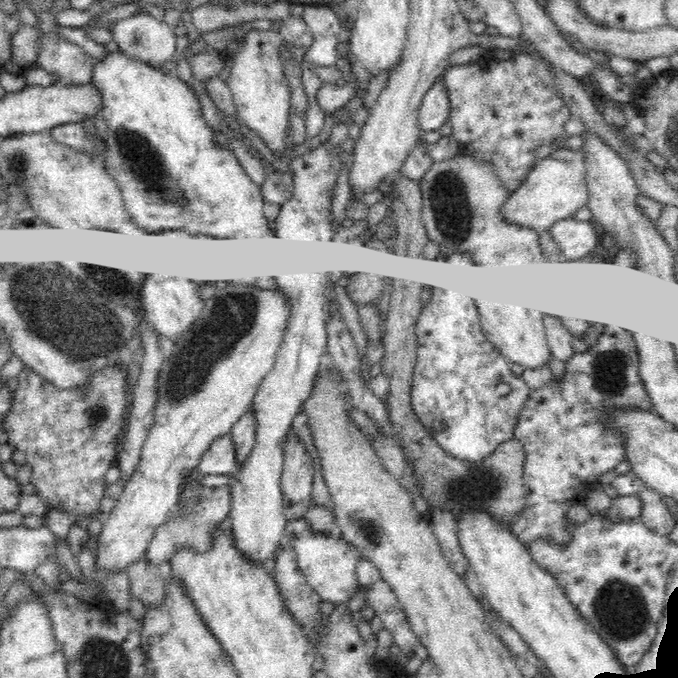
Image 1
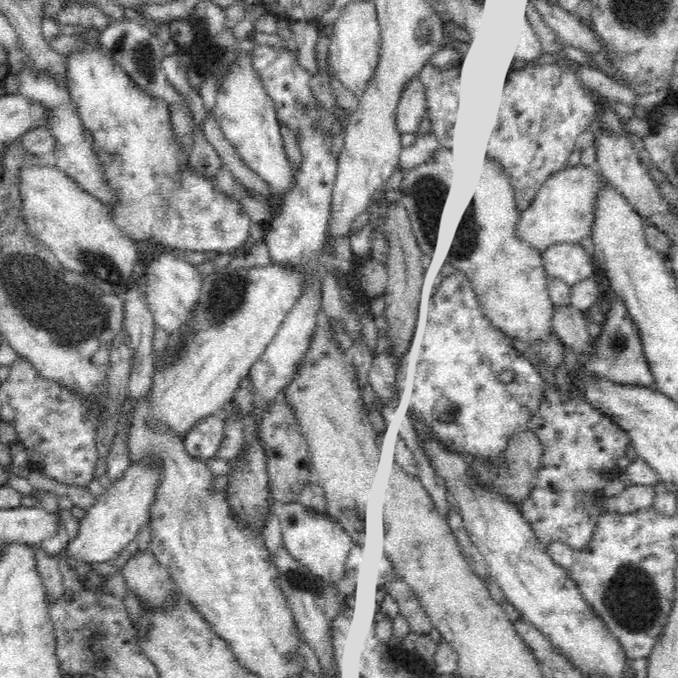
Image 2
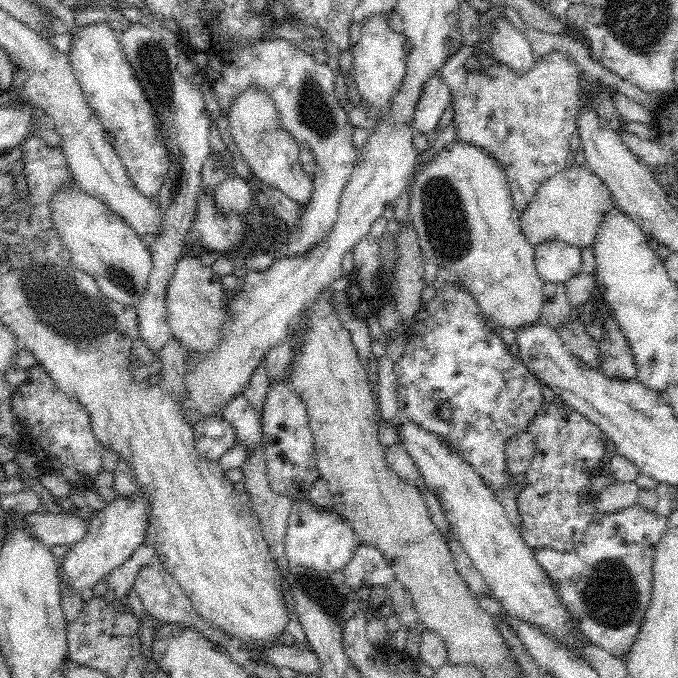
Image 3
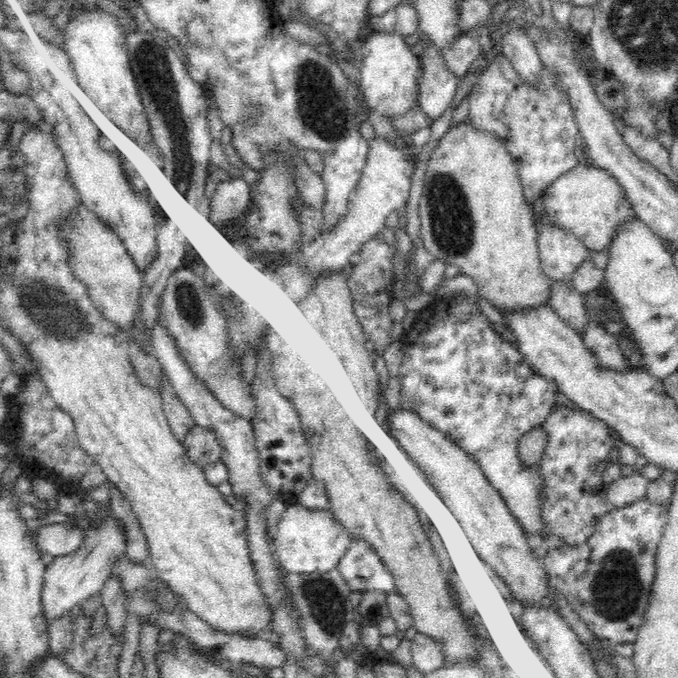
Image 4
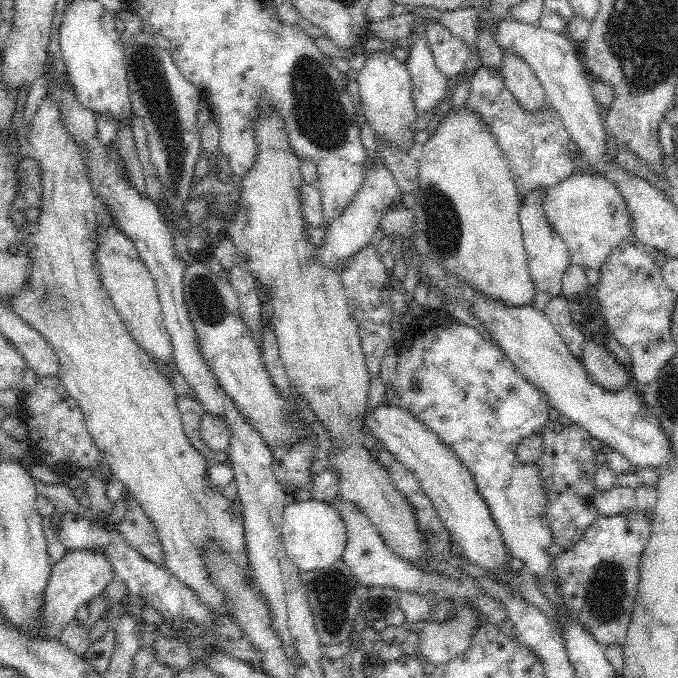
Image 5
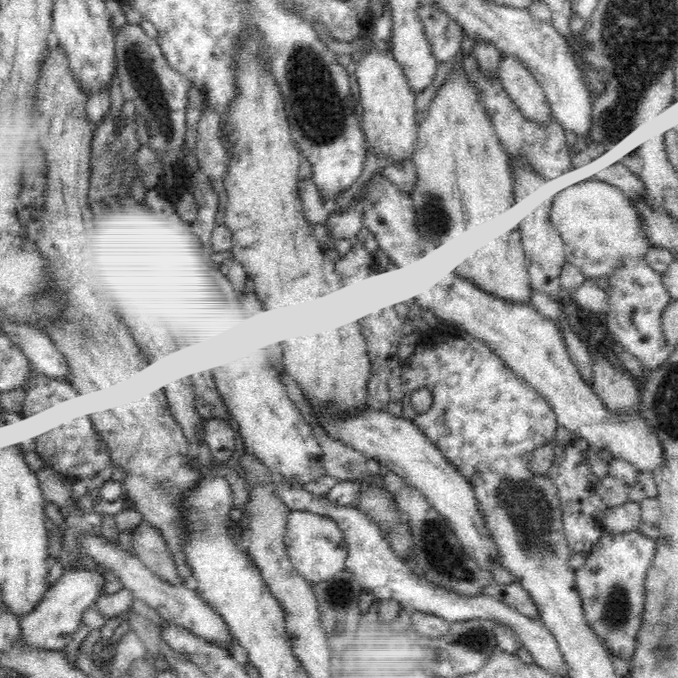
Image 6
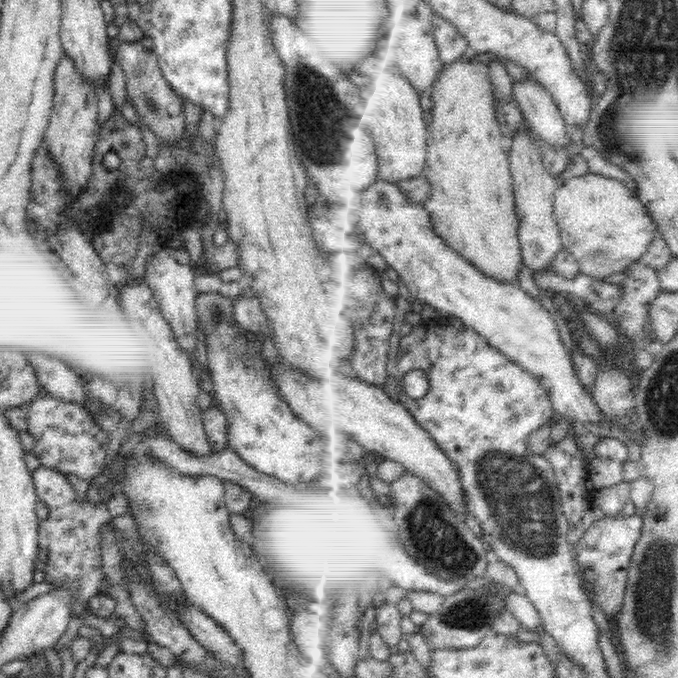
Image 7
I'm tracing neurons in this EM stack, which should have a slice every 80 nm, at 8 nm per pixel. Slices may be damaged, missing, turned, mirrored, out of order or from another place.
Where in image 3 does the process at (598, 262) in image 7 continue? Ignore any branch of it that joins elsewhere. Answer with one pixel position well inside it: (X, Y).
(569, 208)

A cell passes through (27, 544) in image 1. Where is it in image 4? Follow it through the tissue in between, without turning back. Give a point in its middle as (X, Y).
(55, 539)

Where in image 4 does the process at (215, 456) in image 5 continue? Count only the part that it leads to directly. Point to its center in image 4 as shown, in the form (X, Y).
(180, 419)

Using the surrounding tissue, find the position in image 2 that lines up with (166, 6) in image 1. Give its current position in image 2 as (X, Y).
(150, 16)

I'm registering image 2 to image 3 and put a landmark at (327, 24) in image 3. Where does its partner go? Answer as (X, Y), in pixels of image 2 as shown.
(309, 21)

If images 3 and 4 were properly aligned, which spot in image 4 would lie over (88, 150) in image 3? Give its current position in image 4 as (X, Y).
(83, 154)

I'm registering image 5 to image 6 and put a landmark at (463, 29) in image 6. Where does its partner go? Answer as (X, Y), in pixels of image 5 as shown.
(469, 41)

